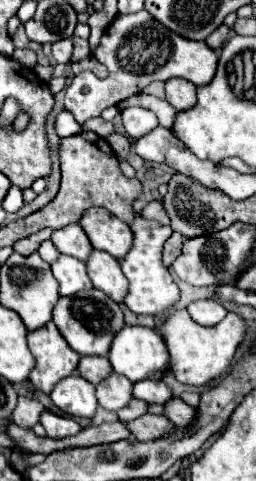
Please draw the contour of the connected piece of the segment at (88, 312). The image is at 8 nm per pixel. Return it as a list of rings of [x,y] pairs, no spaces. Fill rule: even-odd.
[[[94,288],[76,296],[60,298],[54,306],[54,324],[62,332],[68,346],[80,356],[106,356],[114,336],[124,328],[124,314],[114,300]]]

